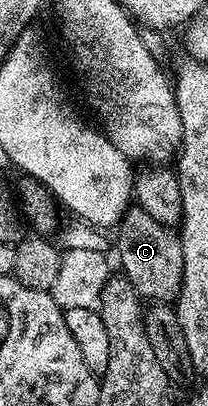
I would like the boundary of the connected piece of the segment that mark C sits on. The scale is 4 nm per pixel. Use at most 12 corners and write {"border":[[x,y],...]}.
{"border":[[130,206],[115,228],[120,270],[145,301],[176,300],[178,232]]}

